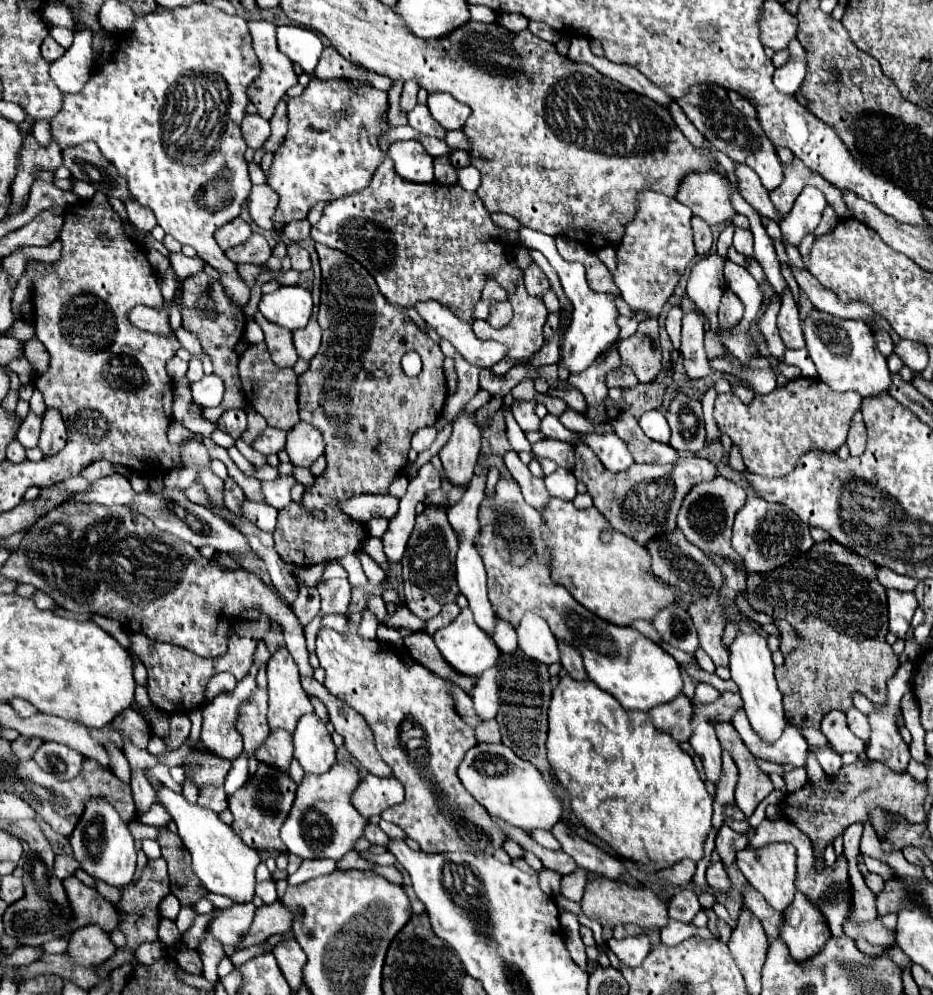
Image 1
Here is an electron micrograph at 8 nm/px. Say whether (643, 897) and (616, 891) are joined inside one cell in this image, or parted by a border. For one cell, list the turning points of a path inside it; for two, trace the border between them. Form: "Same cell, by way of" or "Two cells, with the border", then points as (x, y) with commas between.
Same cell, by way of (630, 893)

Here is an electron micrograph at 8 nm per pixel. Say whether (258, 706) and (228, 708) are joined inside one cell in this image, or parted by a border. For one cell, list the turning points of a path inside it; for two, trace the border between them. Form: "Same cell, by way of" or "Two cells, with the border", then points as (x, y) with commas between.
Two cells, with the border (243, 751), (243, 738), (239, 731), (237, 731), (238, 710), (244, 704), (250, 702), (258, 687)

